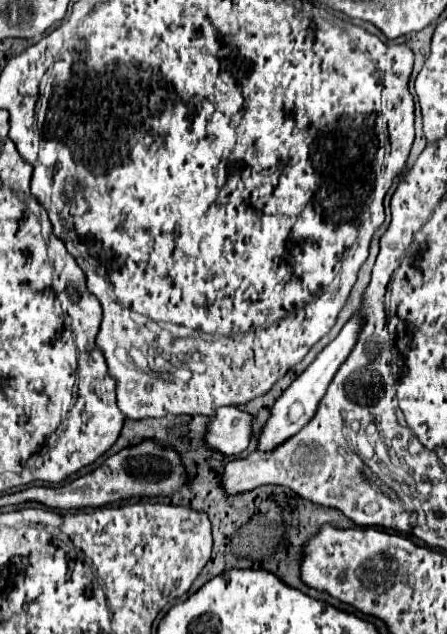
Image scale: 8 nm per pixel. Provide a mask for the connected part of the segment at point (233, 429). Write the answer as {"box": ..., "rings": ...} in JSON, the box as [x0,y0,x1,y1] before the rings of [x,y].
{"box":[205,406,253,456],"rings":[[[223,406],[217,410],[215,418],[209,424],[209,432],[205,436],[207,446],[219,450],[227,456],[235,456],[243,452],[253,438],[253,416],[241,412],[237,406]]]}

